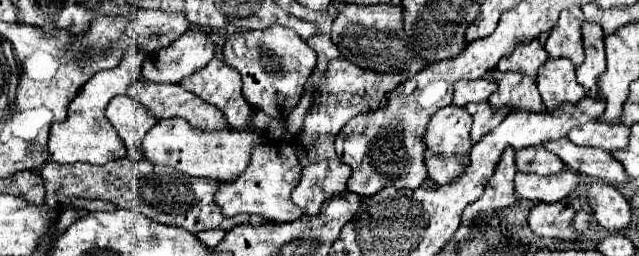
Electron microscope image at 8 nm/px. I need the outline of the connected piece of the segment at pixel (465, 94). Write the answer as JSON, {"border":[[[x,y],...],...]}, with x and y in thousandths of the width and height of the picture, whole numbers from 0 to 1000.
{"border":[[[751,305],[739,320],[714,320],[710,336],[710,406],[729,414],[736,398],[757,398],[764,375],[776,359],[776,328],[770,305]]]}

